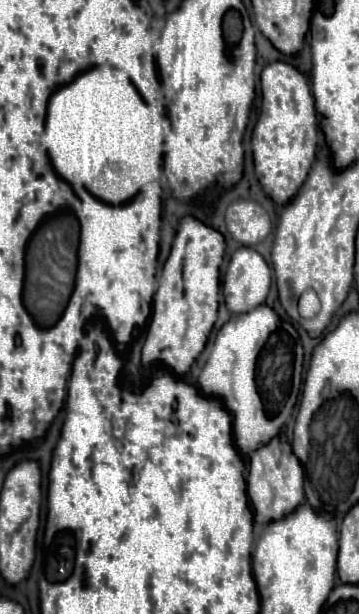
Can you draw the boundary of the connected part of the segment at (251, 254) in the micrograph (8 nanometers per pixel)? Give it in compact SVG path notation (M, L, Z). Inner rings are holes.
M239 248L225 272L225 304L231 314L245 314L255 306L265 304L271 288L271 270L259 252Z

